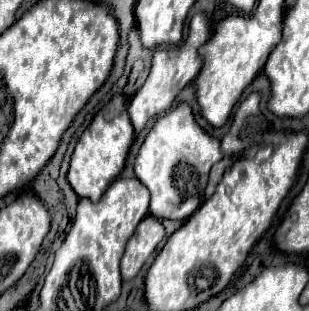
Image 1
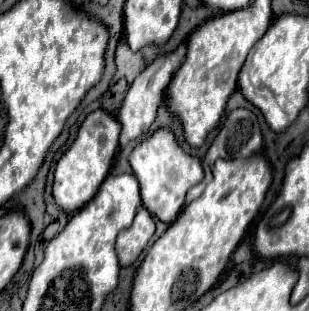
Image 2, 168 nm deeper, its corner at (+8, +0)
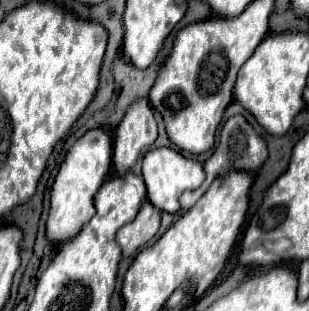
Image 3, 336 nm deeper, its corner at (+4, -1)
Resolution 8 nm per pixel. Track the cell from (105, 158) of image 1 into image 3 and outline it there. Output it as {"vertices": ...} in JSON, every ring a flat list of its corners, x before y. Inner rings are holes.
{"vertices":[[106,127,90,129,70,147,70,155,66,153,66,159,52,185,52,201,50,201,46,233,54,245,62,245,62,241,76,235,82,229,84,221,88,217,92,217,94,195,98,193,100,185,104,183,104,179,110,171,110,165,112,165,112,135,110,135,110,129,106,129]]}

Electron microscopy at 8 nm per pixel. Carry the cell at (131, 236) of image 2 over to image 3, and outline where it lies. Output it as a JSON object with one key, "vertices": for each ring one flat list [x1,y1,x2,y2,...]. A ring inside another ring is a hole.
{"vertices":[[146,201,138,211,136,219,124,225,116,235,118,245,122,247,122,257,132,257,140,249,144,249,148,241,158,233,158,229,160,229,160,211]]}

